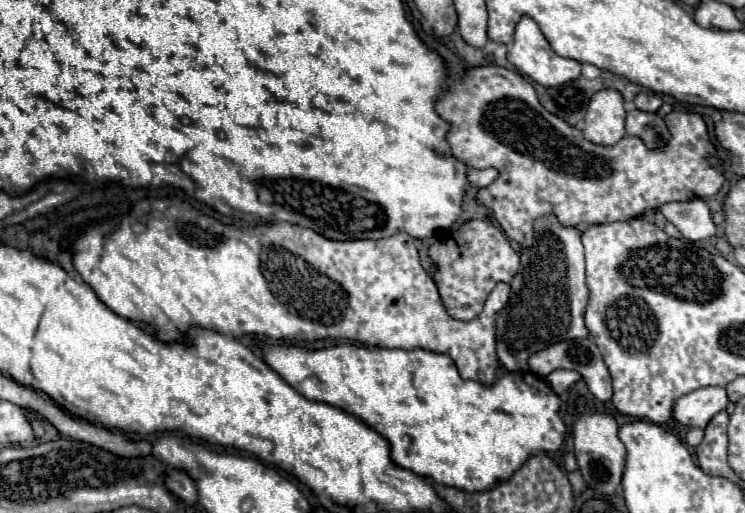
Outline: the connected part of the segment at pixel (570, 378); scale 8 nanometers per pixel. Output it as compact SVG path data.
M557 369L550 373L546 380L557 395L563 394L581 379L575 370Z

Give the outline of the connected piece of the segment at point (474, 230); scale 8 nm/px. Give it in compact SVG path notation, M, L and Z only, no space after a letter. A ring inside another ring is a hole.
M472 218L452 230L438 232L428 246L428 256L436 262L434 282L446 312L456 320L476 318L498 282L510 282L520 272L520 256L500 228L488 220Z

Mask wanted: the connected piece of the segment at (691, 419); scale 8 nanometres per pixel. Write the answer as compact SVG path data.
M706 386L682 396L674 404L674 418L686 426L706 428L714 414L728 406L726 388Z

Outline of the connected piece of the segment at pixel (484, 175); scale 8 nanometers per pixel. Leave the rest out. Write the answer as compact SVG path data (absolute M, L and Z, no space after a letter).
M488 168L484 170L470 169L467 172L467 180L470 188L480 188L488 186L492 183L499 173L495 168Z

